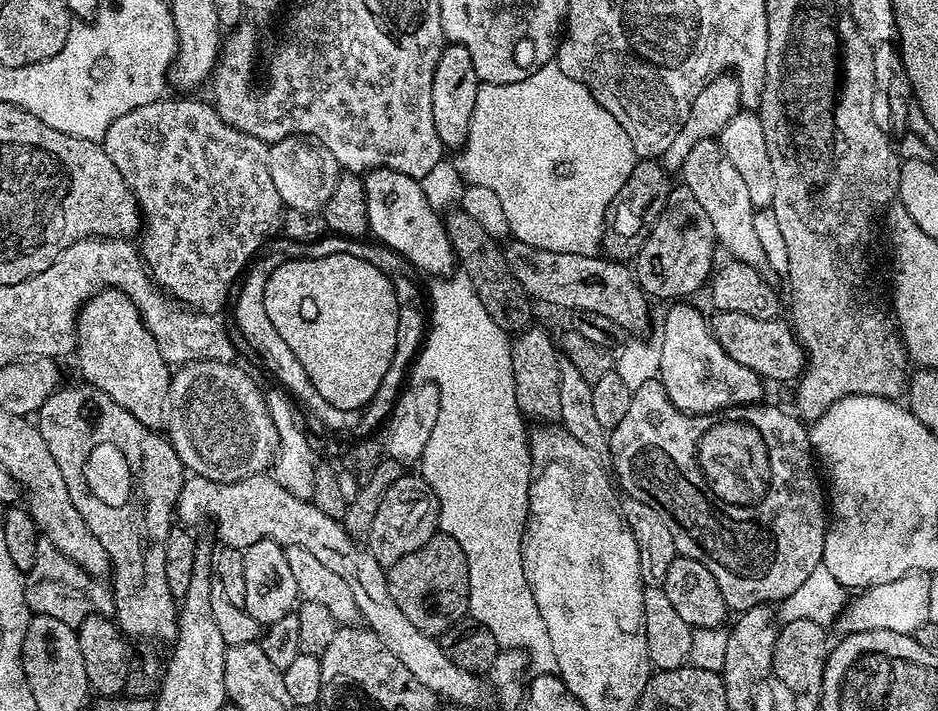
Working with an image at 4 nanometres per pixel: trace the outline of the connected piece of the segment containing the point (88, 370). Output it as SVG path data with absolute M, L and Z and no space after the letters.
M101 288L80 307L80 317L76 319L75 360L81 374L84 375L81 377L87 383L102 390L102 394L114 398L114 402L118 402L122 410L130 410L130 414L134 414L138 422L157 430L165 427L170 365L162 358L158 342L154 342L154 336L150 334L146 322L125 292L119 292L117 288Z

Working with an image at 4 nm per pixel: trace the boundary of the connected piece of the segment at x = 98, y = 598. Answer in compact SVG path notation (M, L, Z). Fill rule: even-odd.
M40 538L36 542L34 566L30 566L30 570L24 576L24 593L28 609L35 615L58 618L58 622L78 626L87 616L115 617L116 604L112 601L112 596L108 593L108 588L104 583L103 579L86 574L86 570L82 570L82 566L70 562L70 558L66 558L66 554L62 554L58 550L58 546L54 546L49 540Z

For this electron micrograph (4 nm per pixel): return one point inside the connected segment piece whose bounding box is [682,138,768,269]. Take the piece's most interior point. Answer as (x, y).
(721, 191)

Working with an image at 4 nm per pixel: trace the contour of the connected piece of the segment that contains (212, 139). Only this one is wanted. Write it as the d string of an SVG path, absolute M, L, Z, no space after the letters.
M161 98L150 102L146 106L138 106L138 110L130 110L128 114L122 114L122 118L115 120L110 128L106 130L102 143L106 154L110 154L110 162L114 162L114 166L118 168L118 174L128 183L128 188L140 204L142 231L138 236L138 251L140 259L143 260L145 268L148 269L148 275L152 277L152 281L155 282L157 288L167 293L173 301L179 302L181 305L197 312L216 314L219 313L218 310L224 303L226 305L229 303L230 293L233 291L234 285L241 279L242 273L249 267L253 257L261 251L259 248L275 232L277 235L281 231L282 217L286 209L284 203L278 198L278 190L274 190L274 182L270 178L270 166L268 165L269 145L227 124L216 113L215 107L211 103L203 104L200 100L168 99Z

